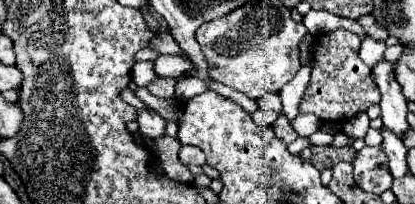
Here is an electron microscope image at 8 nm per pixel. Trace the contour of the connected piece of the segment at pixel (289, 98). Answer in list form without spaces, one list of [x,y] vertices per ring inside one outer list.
[[[302,65],[302,69],[296,73],[292,81],[288,81],[280,89],[280,99],[282,99],[282,113],[292,121],[296,117],[296,97],[302,97],[306,85],[310,81],[310,67]]]

